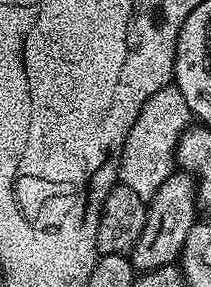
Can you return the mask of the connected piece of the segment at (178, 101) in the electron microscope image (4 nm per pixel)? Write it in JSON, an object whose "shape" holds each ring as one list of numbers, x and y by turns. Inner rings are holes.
{"shape":[[174,83,163,86,146,99,139,110,134,125,123,142,116,160,116,175,121,186,133,190,145,201,152,199,166,177,173,174,177,142,188,129,192,114,182,91]]}

